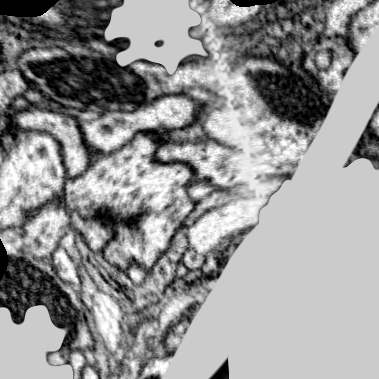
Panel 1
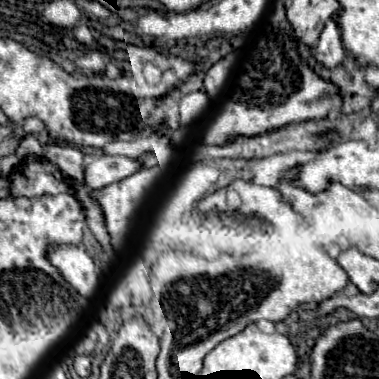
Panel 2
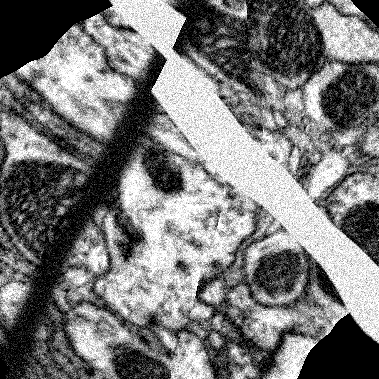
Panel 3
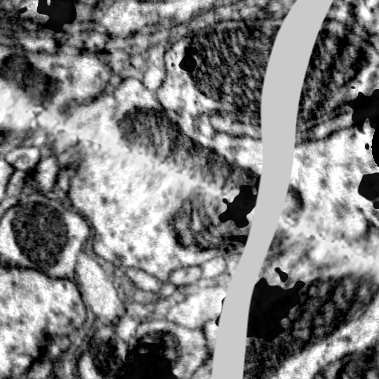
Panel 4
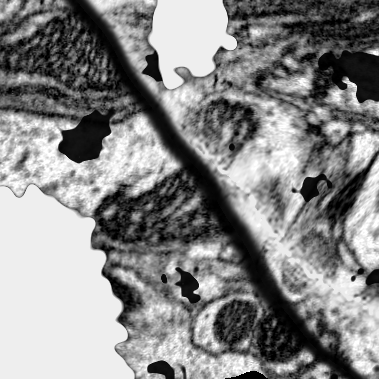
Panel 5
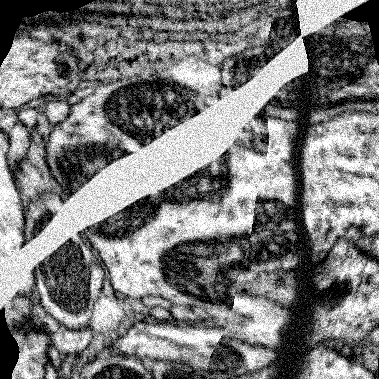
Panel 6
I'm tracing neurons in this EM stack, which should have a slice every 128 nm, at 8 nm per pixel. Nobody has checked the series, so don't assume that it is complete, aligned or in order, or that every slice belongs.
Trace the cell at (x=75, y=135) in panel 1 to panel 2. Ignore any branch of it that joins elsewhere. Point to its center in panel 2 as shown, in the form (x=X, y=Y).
(x=69, y=157)

